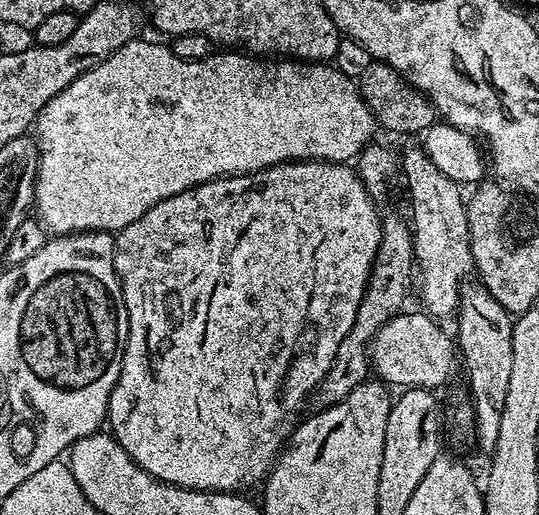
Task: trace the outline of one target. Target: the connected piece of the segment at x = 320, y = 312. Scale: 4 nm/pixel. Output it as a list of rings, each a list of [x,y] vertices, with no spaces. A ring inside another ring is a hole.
[[[291,160],[288,164],[274,164],[268,168],[262,168],[259,172],[247,172],[244,176],[225,176],[221,180],[210,180],[195,188],[185,190],[173,198],[165,198],[165,202],[157,202],[157,206],[145,210],[145,214],[141,214],[141,218],[137,218],[137,222],[125,226],[115,236],[115,273],[119,276],[123,300],[129,300],[127,314],[133,314],[131,322],[141,320],[141,306],[137,306],[137,302],[141,302],[141,300],[135,300],[135,296],[143,296],[143,290],[151,290],[151,288],[171,288],[171,484],[177,485],[178,488],[193,488],[197,492],[238,493],[240,490],[247,490],[243,488],[253,487],[255,483],[258,485],[268,475],[273,464],[273,452],[271,456],[270,446],[259,443],[286,416],[293,415],[302,406],[303,399],[306,396],[308,399],[319,387],[329,366],[333,366],[333,358],[337,354],[337,346],[341,346],[341,338],[345,338],[345,334],[349,334],[349,330],[353,326],[353,318],[357,318],[357,306],[361,306],[361,298],[367,292],[367,282],[370,280],[371,270],[375,266],[375,255],[383,233],[381,215],[379,216],[374,203],[376,204],[376,201],[368,192],[367,187],[363,185],[363,179],[359,177],[358,171],[350,163],[334,160]]]

